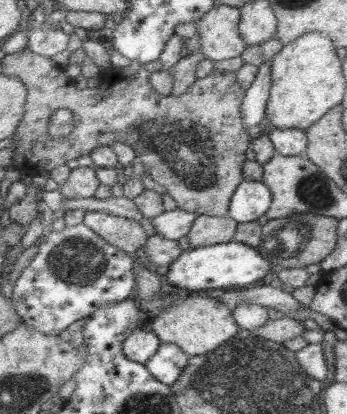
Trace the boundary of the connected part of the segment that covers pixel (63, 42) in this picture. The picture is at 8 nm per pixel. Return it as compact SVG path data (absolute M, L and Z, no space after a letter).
M57 27L33 28L27 34L29 37L28 48L46 57L56 56L56 54L70 50L73 43L70 34L66 34L64 30Z

